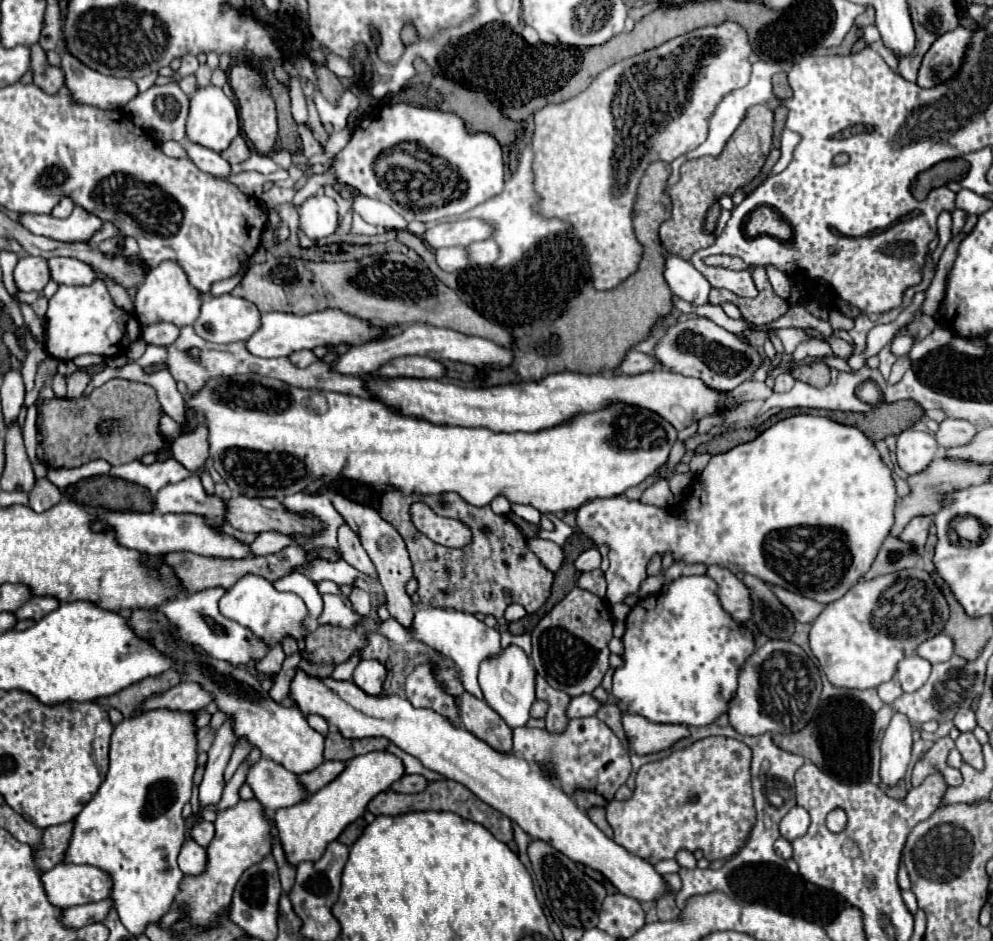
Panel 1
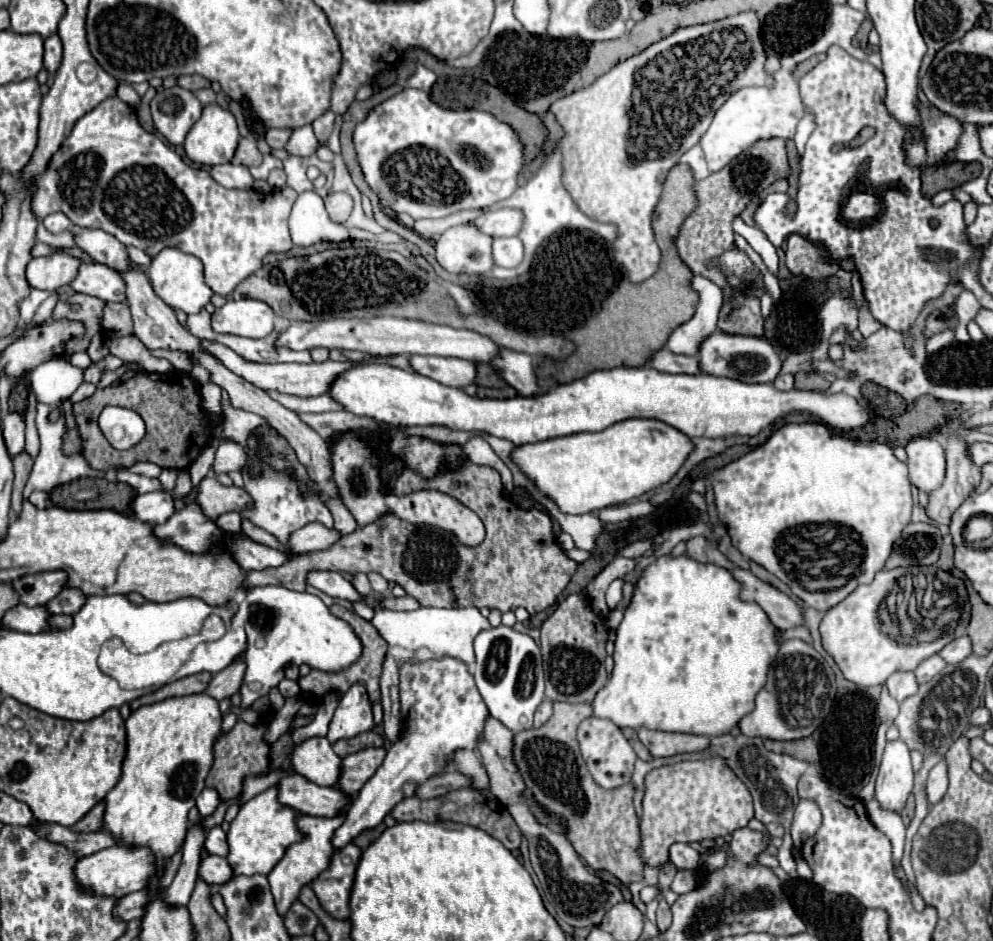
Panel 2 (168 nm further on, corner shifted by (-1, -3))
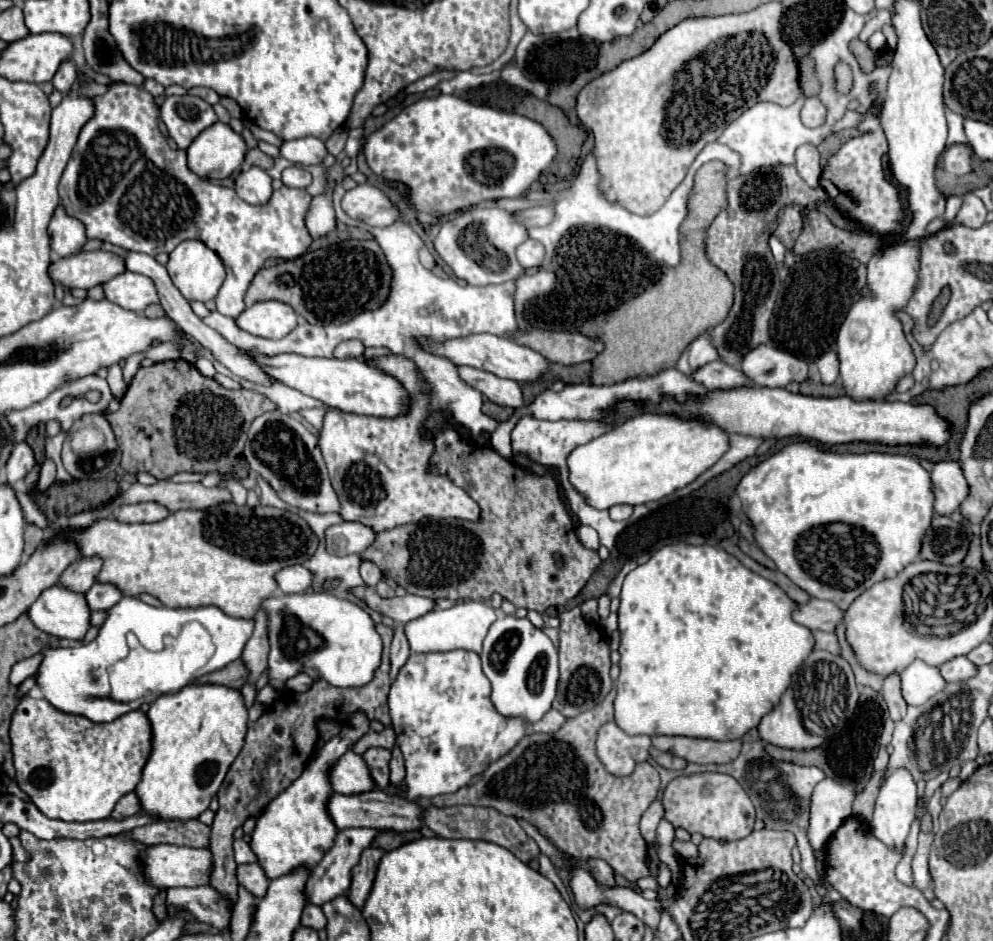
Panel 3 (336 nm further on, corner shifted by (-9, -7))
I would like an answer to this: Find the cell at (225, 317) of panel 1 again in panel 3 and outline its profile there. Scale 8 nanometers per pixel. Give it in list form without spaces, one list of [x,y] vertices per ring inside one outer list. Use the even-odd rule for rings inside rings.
[[[266,300],[246,308],[236,318],[236,324],[254,336],[284,338],[298,326],[298,314],[288,304]]]

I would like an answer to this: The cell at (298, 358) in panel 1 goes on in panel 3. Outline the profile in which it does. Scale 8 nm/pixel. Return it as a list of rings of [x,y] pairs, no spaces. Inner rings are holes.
[[[346,340],[334,350],[334,356],[336,358],[362,358],[364,350],[366,348],[364,348],[362,340]]]

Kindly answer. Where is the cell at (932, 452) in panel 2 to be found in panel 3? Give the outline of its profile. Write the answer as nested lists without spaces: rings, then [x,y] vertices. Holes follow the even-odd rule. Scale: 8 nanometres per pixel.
[[[938,462],[934,464],[932,490],[934,490],[934,510],[940,516],[950,516],[958,512],[962,500],[968,496],[968,484],[958,462]]]

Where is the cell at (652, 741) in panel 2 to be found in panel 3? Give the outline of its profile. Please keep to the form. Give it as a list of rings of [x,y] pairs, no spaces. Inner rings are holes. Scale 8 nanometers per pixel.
[[[652,736],[652,746],[658,748],[660,752],[670,752],[688,762],[726,764],[738,756],[742,742],[740,740],[716,742],[716,740],[686,738],[686,736]]]

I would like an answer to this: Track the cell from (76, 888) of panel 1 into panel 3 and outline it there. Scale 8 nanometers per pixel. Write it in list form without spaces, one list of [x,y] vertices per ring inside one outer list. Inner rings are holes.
[[[158,844],[142,854],[146,880],[158,888],[204,886],[210,882],[212,856],[208,848]]]

